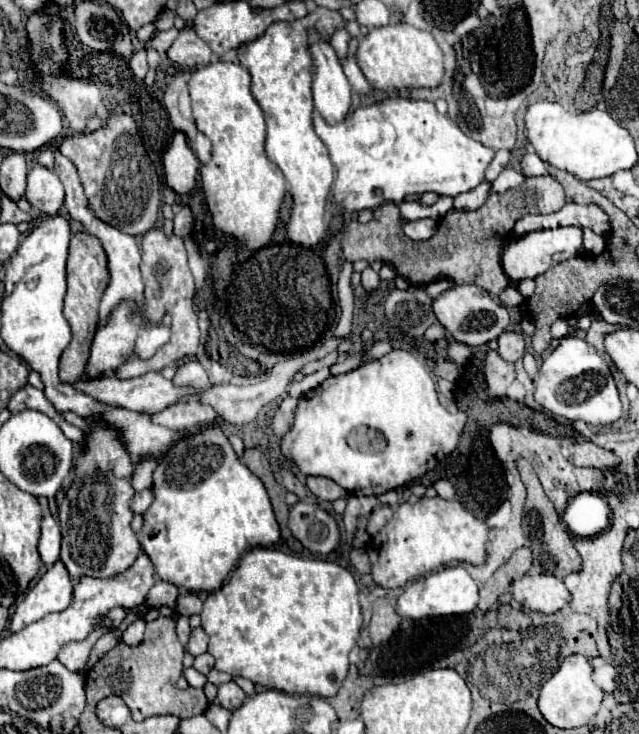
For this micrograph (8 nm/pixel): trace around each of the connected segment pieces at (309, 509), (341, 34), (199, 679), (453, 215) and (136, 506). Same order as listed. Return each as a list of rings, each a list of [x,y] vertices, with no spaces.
[[[299,501],[297,505],[291,507],[289,529],[305,549],[319,555],[331,553],[341,539],[333,515],[329,515],[317,503],[309,501]]]
[[[341,27],[341,29],[337,29],[337,31],[333,33],[331,45],[333,45],[333,49],[335,49],[335,53],[337,53],[339,59],[347,57],[347,45],[349,45],[349,39],[351,39],[351,37],[349,37],[349,33],[347,33],[345,27]]]
[[[191,667],[191,669],[185,669],[185,671],[183,671],[183,675],[185,675],[185,679],[189,681],[189,685],[191,685],[191,687],[203,689],[203,685],[207,683],[207,679],[205,679],[199,671],[195,671],[193,667]]]
[[[551,175],[529,177],[529,179],[525,179],[525,183],[521,187],[509,189],[507,193],[501,193],[501,195],[491,195],[487,199],[487,203],[483,207],[479,207],[477,211],[457,211],[457,209],[451,209],[439,221],[439,229],[437,229],[437,235],[433,239],[415,243],[415,241],[405,239],[402,226],[399,222],[400,213],[398,205],[395,203],[385,203],[385,205],[381,205],[381,207],[375,209],[373,219],[369,223],[361,225],[361,223],[353,221],[347,227],[347,245],[343,245],[343,253],[345,253],[345,259],[349,259],[349,261],[365,259],[367,263],[373,263],[373,261],[387,263],[387,265],[391,265],[397,271],[397,275],[405,277],[407,283],[411,283],[411,285],[419,285],[421,287],[421,285],[427,285],[427,283],[435,281],[437,277],[451,277],[455,283],[477,283],[479,287],[485,287],[489,293],[497,295],[497,293],[501,293],[509,285],[509,277],[505,275],[505,271],[503,271],[503,267],[499,263],[501,261],[503,239],[511,233],[513,223],[521,215],[533,213],[533,205],[543,215],[551,215],[551,213],[559,211],[565,205],[563,185],[555,177],[551,177]]]
[[[145,489],[145,491],[139,491],[135,493],[135,497],[131,499],[131,509],[137,511],[137,513],[143,513],[153,501],[153,495],[151,495],[151,489]]]

